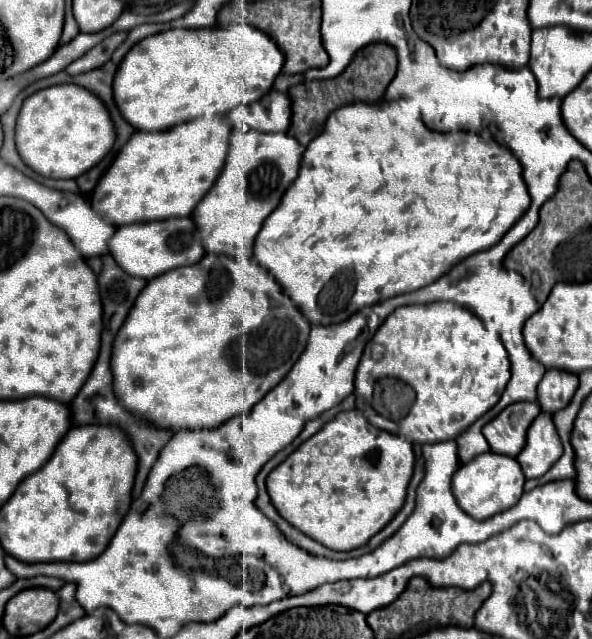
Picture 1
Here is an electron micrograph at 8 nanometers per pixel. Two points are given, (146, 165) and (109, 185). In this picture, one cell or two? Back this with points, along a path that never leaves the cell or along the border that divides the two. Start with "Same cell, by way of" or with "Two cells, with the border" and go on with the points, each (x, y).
Same cell, by way of (127, 185)

